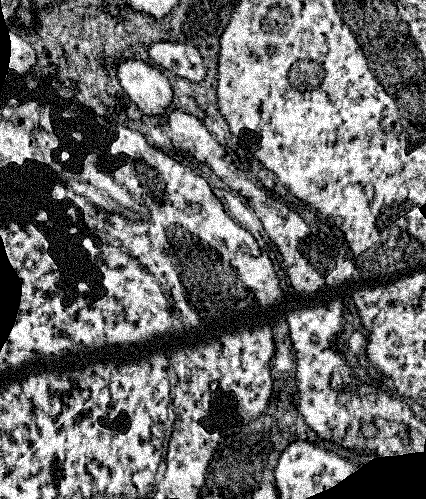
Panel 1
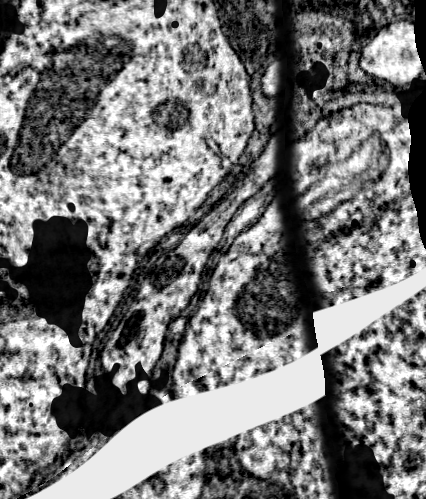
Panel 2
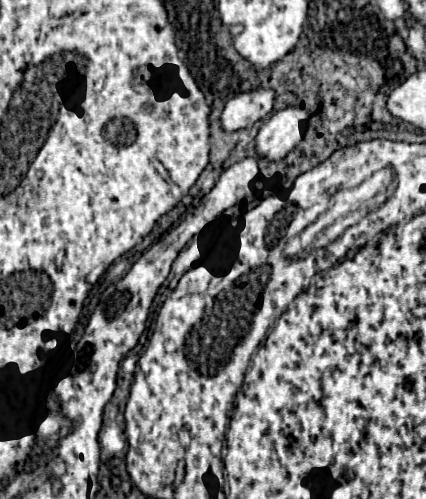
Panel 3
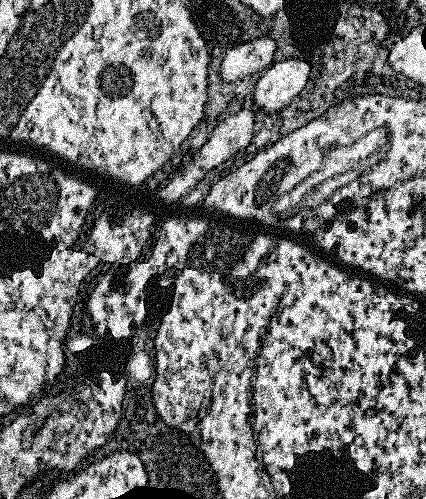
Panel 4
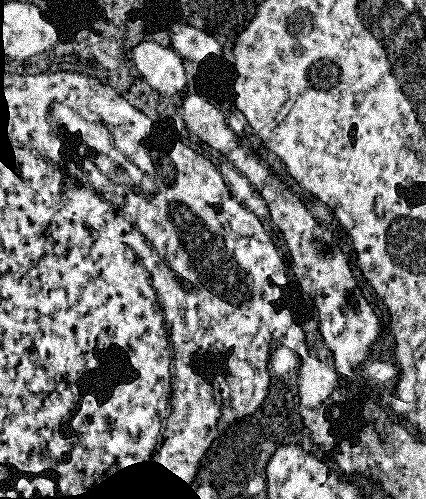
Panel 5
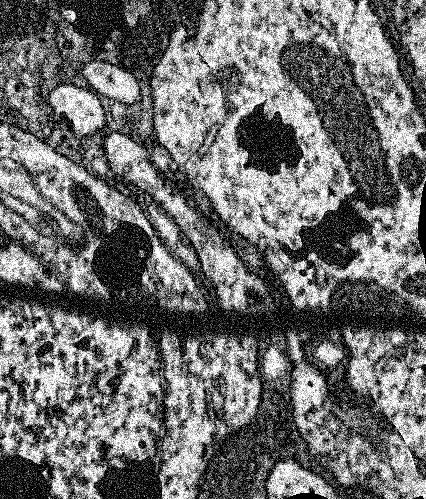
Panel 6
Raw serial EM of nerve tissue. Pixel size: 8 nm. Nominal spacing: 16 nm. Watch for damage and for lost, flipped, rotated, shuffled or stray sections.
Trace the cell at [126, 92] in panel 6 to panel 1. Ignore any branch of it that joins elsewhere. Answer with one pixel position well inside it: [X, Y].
[184, 61]

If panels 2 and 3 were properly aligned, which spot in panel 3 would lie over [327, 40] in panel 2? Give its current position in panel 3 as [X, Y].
[351, 79]

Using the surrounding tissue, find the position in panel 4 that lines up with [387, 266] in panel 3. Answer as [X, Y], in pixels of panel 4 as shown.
[375, 230]

